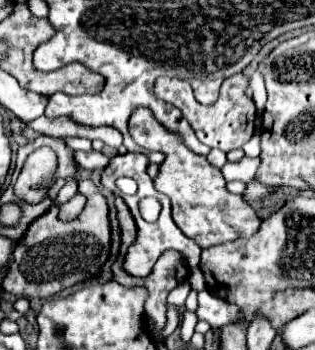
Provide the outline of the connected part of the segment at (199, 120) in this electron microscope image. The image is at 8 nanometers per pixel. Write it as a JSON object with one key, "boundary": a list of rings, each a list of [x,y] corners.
{"boundary":[[[242,73],[227,78],[221,84],[221,94],[219,94],[217,102],[211,106],[199,104],[193,96],[193,90],[191,90],[189,83],[185,80],[179,80],[179,78],[171,78],[171,80],[159,78],[155,84],[155,92],[159,94],[159,98],[163,98],[165,102],[171,102],[173,106],[177,106],[183,112],[183,116],[189,120],[197,138],[203,144],[207,144],[209,148],[219,148],[223,152],[231,152],[235,148],[243,148],[243,144],[249,142],[254,135],[255,108],[253,108],[253,102],[245,96],[248,85],[249,82]]]}

